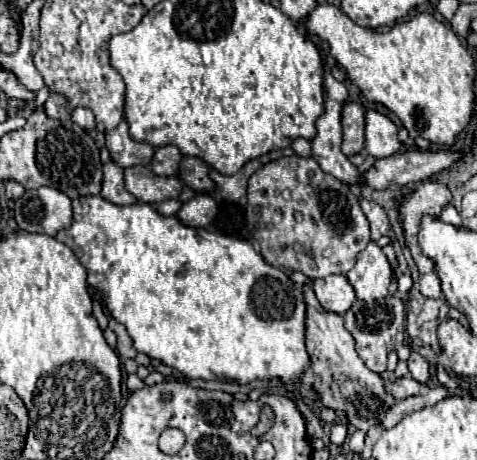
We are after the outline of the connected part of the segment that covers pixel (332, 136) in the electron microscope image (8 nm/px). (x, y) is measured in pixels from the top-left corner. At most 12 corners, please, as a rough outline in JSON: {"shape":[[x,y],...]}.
{"shape":[[328,66],[326,102],[312,158],[326,174],[356,188],[358,168],[342,154],[340,110],[348,90]]}

